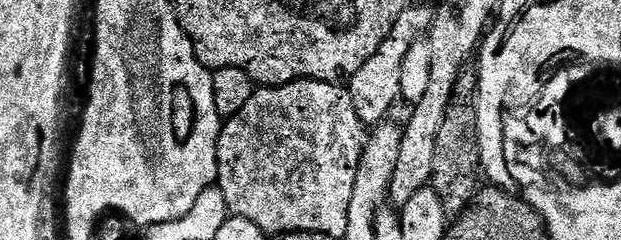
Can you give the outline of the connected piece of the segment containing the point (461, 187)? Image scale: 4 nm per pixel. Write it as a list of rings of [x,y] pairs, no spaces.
[[[476,64],[463,67],[449,99],[445,121],[437,132],[436,151],[433,153],[433,173],[430,186],[437,193],[449,217],[457,217],[467,210],[479,189],[477,177],[481,171],[479,161],[479,134],[477,133],[477,101],[479,100],[479,70]]]

